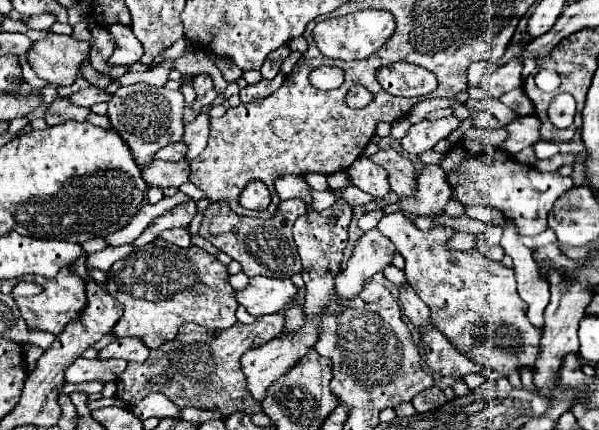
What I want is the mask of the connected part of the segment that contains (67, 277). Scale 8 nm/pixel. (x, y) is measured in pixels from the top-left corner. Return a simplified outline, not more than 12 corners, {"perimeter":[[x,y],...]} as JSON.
{"perimeter":[[64,266],[44,286],[16,298],[30,328],[60,334],[86,306],[84,280]]}

